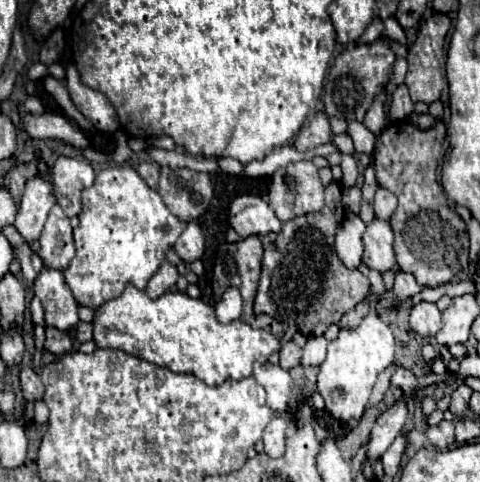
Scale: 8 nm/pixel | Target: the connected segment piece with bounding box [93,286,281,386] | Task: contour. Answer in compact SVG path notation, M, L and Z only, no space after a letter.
M127 286L119 298L105 302L101 308L95 310L93 320L93 334L97 348L117 348L131 356L143 358L151 364L165 366L171 372L193 374L203 380L207 386L219 386L227 378L241 380L253 374L253 362L267 362L273 352L281 350L281 338L271 334L269 330L257 330L243 320L233 320L229 324L221 324L215 316L213 306L205 304L203 300L193 300L181 292L165 292L161 298L151 300L145 292L137 290L135 286Z

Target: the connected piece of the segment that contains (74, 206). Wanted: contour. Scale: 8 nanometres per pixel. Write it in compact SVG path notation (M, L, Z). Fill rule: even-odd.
M59 156L55 166L51 168L51 174L59 206L69 218L77 216L81 212L81 192L95 180L93 166L85 160Z

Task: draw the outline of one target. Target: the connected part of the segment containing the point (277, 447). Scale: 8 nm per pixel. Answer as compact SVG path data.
M273 418L265 432L263 432L263 444L265 444L265 454L271 458L279 458L285 452L285 430L287 430L287 420L285 418Z

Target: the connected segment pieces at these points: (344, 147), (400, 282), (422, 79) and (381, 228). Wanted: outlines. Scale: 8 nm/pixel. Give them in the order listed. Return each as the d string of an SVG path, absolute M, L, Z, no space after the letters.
M339 134L339 136L333 136L333 142L337 144L337 148L343 152L343 154L355 154L355 150L353 150L353 142L351 142L351 138L347 136L347 134Z
M397 272L395 276L395 284L393 284L393 292L399 300L407 300L411 296L415 296L417 292L421 292L421 286L417 284L417 280L411 274L405 272Z
M433 14L425 26L419 30L419 36L417 36L417 42L409 46L409 70L407 70L407 78L405 78L405 84L409 86L409 92L411 92L411 100L413 102L435 102L441 98L441 90L445 86L445 80L443 80L443 56L445 56L445 36L451 28L451 20L447 14Z
M375 218L367 226L363 242L365 242L363 264L367 264L371 270L385 274L397 266L395 252L393 252L393 232L389 222Z

